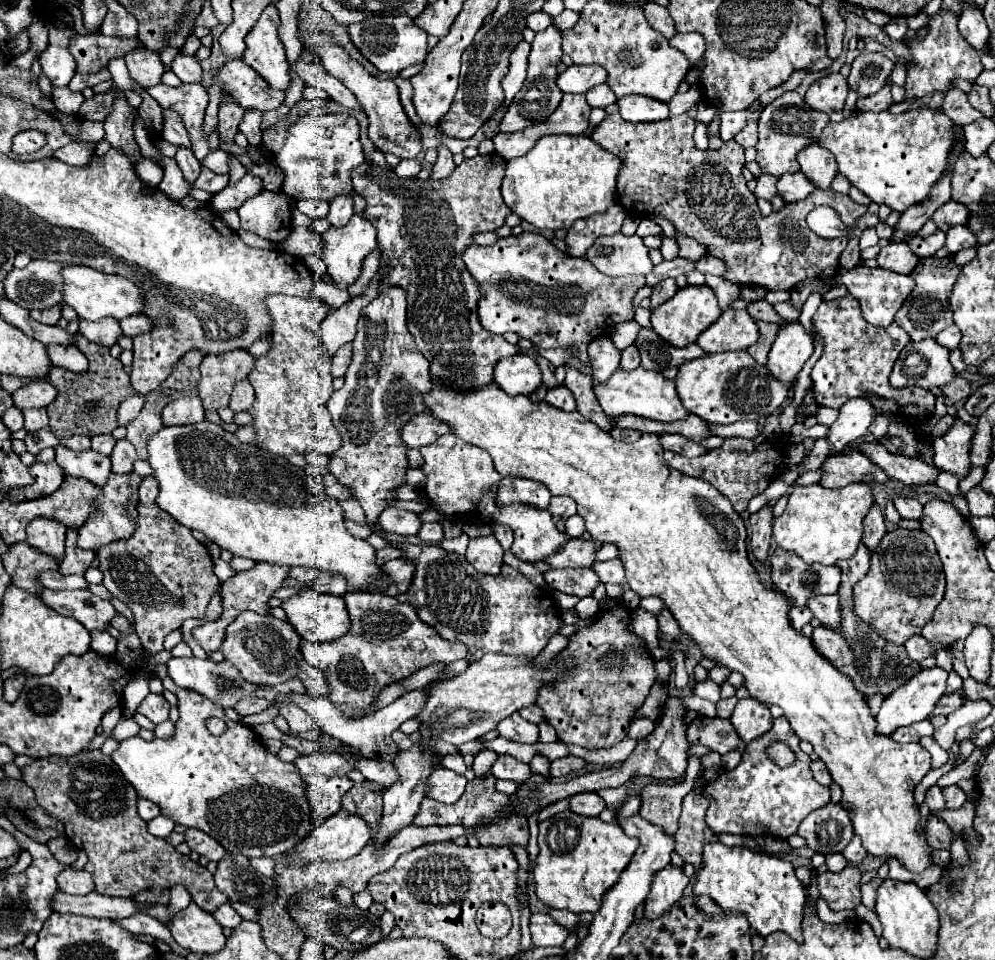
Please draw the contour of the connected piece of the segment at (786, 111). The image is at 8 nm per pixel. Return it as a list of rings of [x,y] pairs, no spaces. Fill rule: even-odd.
[[[784,92],[780,98],[776,98],[774,102],[770,102],[760,120],[758,120],[758,156],[756,162],[760,164],[764,174],[772,174],[772,176],[782,176],[786,172],[798,172],[798,152],[804,150],[806,146],[812,146],[818,142],[824,126],[830,122],[830,118],[822,112],[812,110],[806,100],[796,92]]]

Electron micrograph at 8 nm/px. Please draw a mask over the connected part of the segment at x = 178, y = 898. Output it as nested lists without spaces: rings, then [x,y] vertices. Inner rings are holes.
[[[182,884],[172,886],[172,890],[170,890],[170,912],[172,912],[172,914],[176,914],[178,910],[186,908],[190,902],[192,902],[190,892],[188,892]]]

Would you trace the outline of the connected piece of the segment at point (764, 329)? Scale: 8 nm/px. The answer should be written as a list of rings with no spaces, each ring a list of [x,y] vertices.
[[[756,322],[758,324],[758,328],[760,328],[760,338],[758,338],[758,342],[754,344],[754,346],[750,346],[748,348],[748,352],[750,352],[750,356],[758,362],[758,364],[766,364],[766,356],[768,356],[768,350],[770,350],[770,346],[772,346],[772,342],[774,342],[774,338],[776,338],[776,332],[778,332],[778,324],[766,324],[766,322]]]

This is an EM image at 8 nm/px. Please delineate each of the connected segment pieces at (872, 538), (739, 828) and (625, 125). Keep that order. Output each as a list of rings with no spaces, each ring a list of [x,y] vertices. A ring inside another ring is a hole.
[[[874,502],[872,508],[868,510],[868,514],[864,516],[862,520],[862,526],[864,526],[864,536],[862,536],[862,542],[874,550],[882,538],[882,534],[886,532],[886,526],[884,526],[884,516],[882,516],[882,510],[880,506]]]
[[[776,718],[770,732],[754,738],[746,744],[746,750],[742,754],[742,762],[730,770],[722,772],[714,782],[704,784],[702,794],[710,802],[706,812],[706,824],[716,832],[730,832],[740,836],[780,836],[788,838],[796,834],[800,822],[816,808],[830,802],[830,790],[828,786],[822,786],[814,780],[810,770],[810,756],[800,750],[800,738],[790,728],[788,720]],[[774,740],[782,740],[790,744],[790,748],[796,752],[796,764],[790,768],[776,766],[766,756],[766,746]]]
[[[620,114],[606,116],[592,132],[592,140],[604,146],[606,150],[618,154],[624,158],[626,166],[618,174],[618,198],[620,204],[626,208],[632,216],[650,216],[660,214],[662,218],[670,220],[680,234],[686,234],[700,244],[706,244],[710,248],[712,256],[722,258],[728,264],[726,280],[738,282],[738,284],[758,284],[768,290],[792,290],[796,284],[804,280],[830,280],[840,270],[840,254],[848,244],[848,238],[822,238],[814,234],[808,224],[806,216],[816,206],[832,206],[840,220],[846,226],[852,226],[858,216],[866,212],[866,206],[856,204],[848,194],[840,194],[834,190],[814,190],[808,198],[800,202],[786,204],[780,212],[772,212],[770,216],[762,216],[758,206],[754,206],[754,194],[748,190],[746,180],[742,176],[744,168],[744,148],[740,148],[734,140],[724,142],[720,150],[698,150],[694,146],[692,134],[694,134],[696,122],[688,116],[670,116],[668,120],[660,122],[642,122],[632,124],[622,120]],[[680,188],[680,196],[672,196],[672,192]]]

